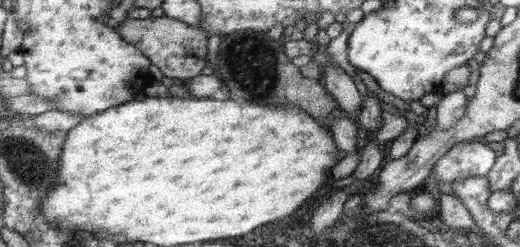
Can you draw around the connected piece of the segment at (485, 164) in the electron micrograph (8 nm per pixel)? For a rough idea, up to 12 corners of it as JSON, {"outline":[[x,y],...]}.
{"outline":[[485,141],[459,142],[435,164],[423,193],[441,181],[488,176],[497,151]]}

